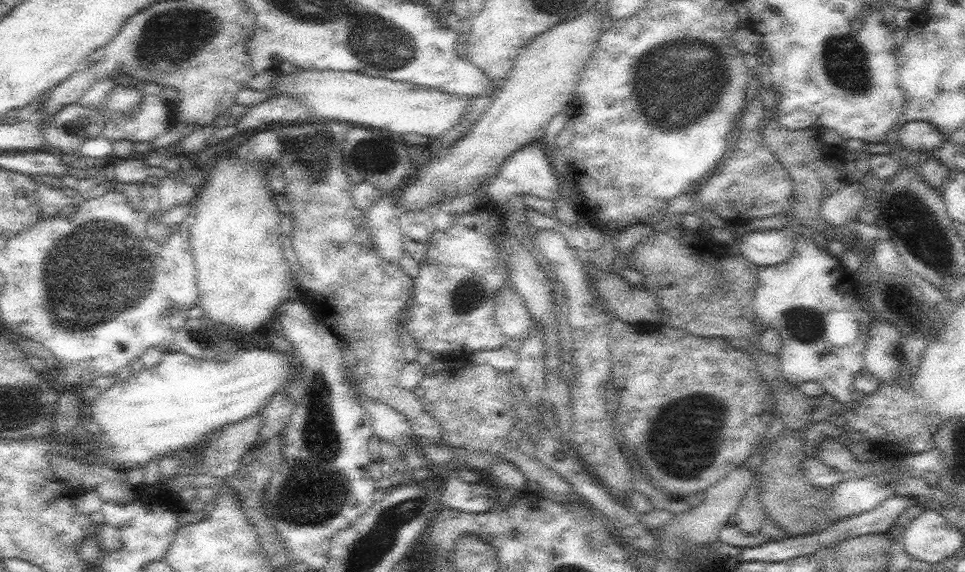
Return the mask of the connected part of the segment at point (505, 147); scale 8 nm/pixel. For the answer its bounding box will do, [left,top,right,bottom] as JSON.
[398,9,604,214]

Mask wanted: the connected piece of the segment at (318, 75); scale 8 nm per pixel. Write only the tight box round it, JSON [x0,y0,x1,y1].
[268,70,473,136]

